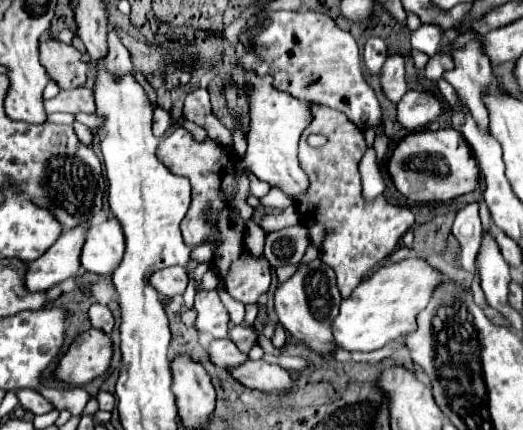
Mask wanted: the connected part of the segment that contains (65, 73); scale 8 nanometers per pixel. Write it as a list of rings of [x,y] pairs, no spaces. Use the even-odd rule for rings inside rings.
[[[47,38],[39,44],[41,62],[51,76],[53,82],[57,82],[59,88],[81,88],[87,84],[87,64],[81,62],[79,50],[75,50],[71,44],[55,42],[53,38]]]

